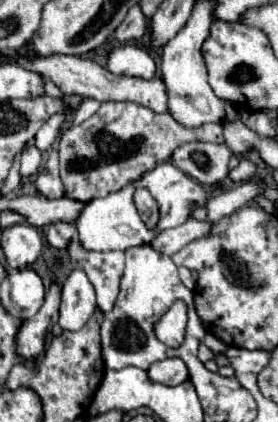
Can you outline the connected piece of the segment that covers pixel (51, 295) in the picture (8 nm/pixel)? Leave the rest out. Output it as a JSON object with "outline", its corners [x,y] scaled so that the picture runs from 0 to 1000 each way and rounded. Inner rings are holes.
{"outline":[[[194,668],[165,692],[165,716],[137,735],[122,754],[101,754],[58,801],[65,839],[86,844],[101,858],[122,858],[144,834],[158,829],[158,801],[209,763],[209,730],[216,730],[216,678]]]}

